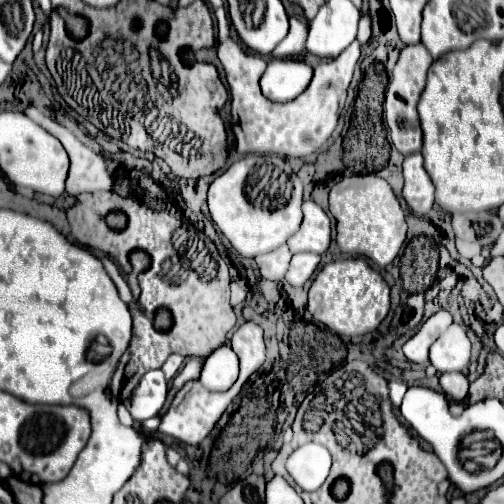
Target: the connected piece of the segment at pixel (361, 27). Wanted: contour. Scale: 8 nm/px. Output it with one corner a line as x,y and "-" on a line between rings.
368,14
361,15
358,23
357,40
361,44
366,44
372,35
371,18

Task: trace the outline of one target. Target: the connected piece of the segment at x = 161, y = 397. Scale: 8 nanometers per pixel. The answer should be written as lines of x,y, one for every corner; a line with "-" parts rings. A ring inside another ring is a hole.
150,370
142,376
140,384
132,392
132,398
124,404
136,422
144,422
146,418
156,416
162,410
166,394
168,384
162,370

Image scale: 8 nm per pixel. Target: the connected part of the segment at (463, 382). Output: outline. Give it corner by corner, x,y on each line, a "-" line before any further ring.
456,372
456,374
442,374
440,376
440,386
444,390
446,396
450,396
452,400
458,400
458,402
464,402
466,396
468,396
468,378
462,374
462,372

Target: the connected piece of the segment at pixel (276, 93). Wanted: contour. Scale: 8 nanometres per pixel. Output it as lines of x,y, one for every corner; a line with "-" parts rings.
270,60
262,74
262,94
272,102
288,102
308,88
314,68
304,60

